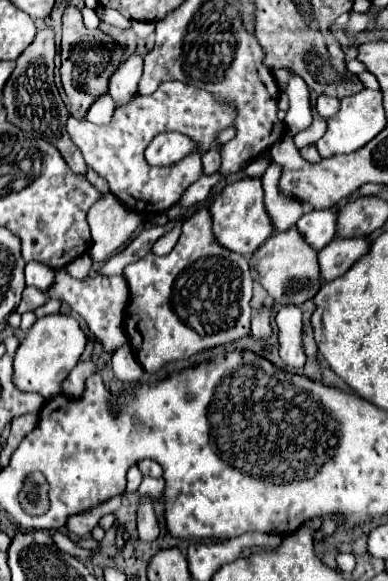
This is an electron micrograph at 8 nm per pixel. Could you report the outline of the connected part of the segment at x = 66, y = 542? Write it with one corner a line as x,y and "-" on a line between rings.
55,532
55,537
52,537
52,539
59,549
74,557
87,559
91,555
90,549
78,547
78,545
69,538
66,532

